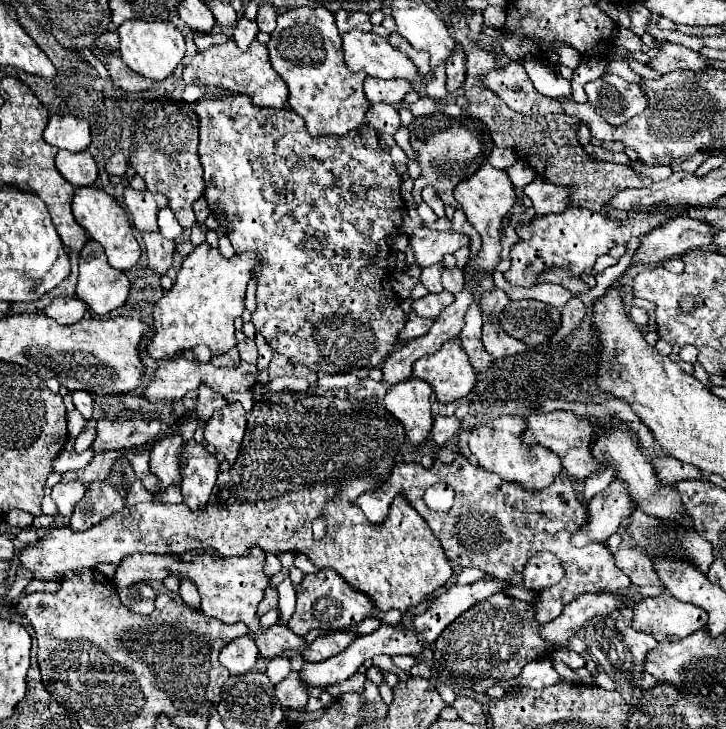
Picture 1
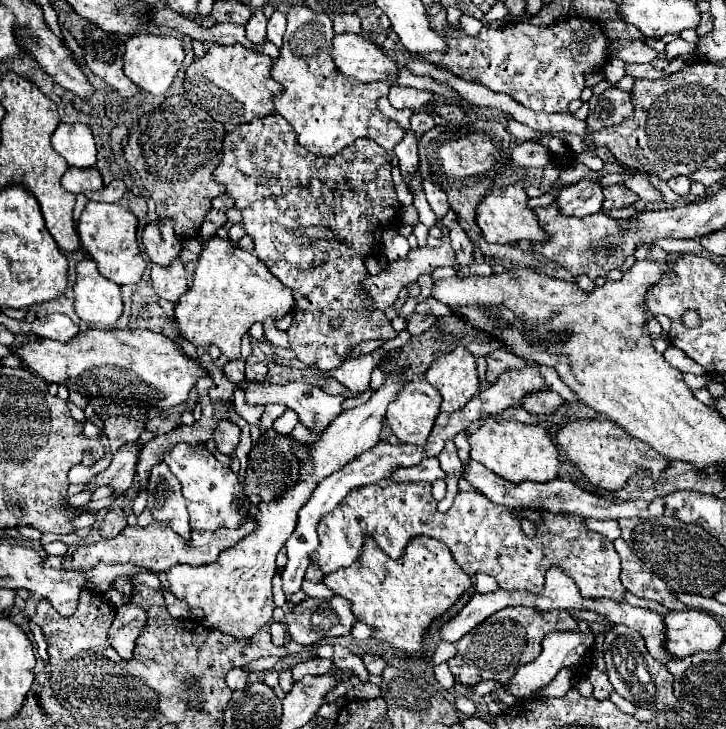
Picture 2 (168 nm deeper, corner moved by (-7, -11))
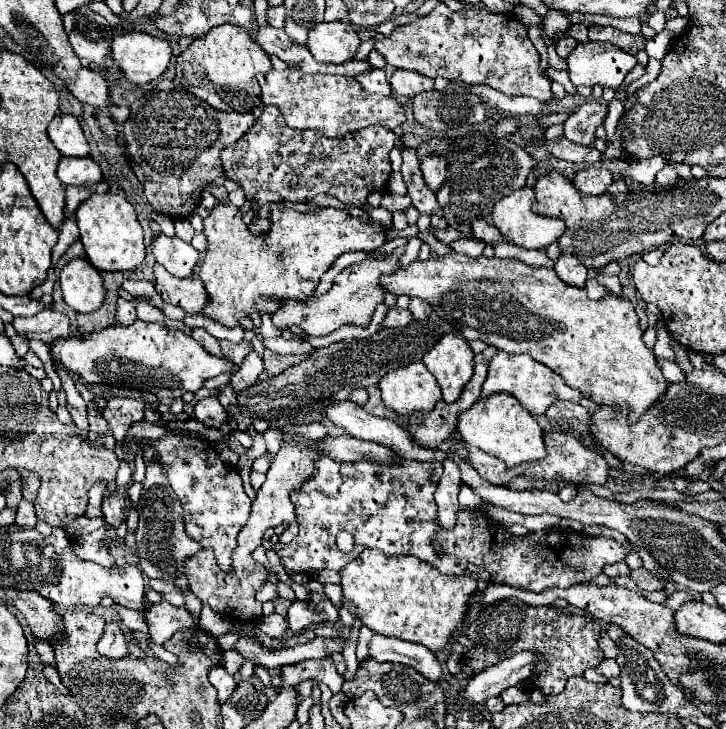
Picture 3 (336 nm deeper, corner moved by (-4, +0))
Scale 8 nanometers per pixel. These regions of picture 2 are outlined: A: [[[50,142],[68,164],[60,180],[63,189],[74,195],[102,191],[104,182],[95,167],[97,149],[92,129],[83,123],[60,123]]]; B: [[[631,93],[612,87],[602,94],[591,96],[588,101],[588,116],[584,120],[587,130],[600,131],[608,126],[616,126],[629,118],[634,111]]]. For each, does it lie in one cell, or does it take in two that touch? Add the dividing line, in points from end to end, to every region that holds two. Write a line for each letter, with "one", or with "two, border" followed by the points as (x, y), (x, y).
A: two, border (68, 166), (81, 167), (94, 167)
B: one

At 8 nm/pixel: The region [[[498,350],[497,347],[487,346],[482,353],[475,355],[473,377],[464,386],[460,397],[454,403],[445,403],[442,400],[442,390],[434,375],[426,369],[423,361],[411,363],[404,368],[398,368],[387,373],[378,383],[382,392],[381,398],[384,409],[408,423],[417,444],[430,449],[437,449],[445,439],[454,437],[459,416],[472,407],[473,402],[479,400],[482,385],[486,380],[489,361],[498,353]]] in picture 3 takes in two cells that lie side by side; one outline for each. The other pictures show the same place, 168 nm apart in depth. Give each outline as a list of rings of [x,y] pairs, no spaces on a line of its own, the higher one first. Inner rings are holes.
[[[487,346],[482,353],[475,355],[473,377],[470,379],[470,381],[468,381],[466,386],[464,386],[460,397],[458,397],[454,403],[445,403],[444,400],[440,399],[432,411],[428,413],[415,412],[407,418],[406,422],[408,423],[408,426],[411,429],[414,437],[416,438],[417,444],[430,449],[437,449],[440,444],[445,441],[445,439],[454,437],[456,422],[458,421],[459,416],[461,416],[465,410],[472,407],[473,402],[479,400],[482,385],[484,380],[486,380],[489,361],[494,355],[496,355],[496,353],[498,353],[498,350],[499,349],[497,349],[497,347]]]
[[[423,361],[387,373],[378,383],[378,387],[382,392],[384,409],[404,421],[412,413],[432,411],[442,399],[442,390]]]

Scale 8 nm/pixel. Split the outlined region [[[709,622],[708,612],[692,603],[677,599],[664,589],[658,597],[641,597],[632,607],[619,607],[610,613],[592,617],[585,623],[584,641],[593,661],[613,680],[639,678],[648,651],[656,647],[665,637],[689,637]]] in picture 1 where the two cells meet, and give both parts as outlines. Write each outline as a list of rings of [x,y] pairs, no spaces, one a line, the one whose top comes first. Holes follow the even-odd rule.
[[[664,589],[658,597],[641,597],[633,608],[632,626],[636,631],[652,635],[657,642],[663,641],[665,637],[689,637],[700,629],[704,629],[709,622],[708,612],[692,603],[686,603],[677,599]]]
[[[627,605],[610,613],[592,617],[592,620],[585,623],[583,639],[588,647],[587,651],[592,655],[598,669],[604,670],[613,680],[639,678],[644,671],[644,659],[648,651],[659,644],[652,635],[636,631],[632,626],[632,618],[633,608]]]

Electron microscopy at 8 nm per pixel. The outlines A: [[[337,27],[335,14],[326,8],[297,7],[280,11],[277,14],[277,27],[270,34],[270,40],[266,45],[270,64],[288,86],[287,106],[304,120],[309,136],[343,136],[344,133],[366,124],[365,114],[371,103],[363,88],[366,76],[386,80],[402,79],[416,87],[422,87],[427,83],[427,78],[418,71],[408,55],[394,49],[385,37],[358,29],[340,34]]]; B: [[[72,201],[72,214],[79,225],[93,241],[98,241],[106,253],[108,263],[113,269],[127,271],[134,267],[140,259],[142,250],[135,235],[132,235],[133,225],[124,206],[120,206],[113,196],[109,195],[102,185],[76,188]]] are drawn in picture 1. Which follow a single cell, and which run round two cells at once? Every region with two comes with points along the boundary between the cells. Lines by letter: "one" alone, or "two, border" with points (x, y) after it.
A: two, border (341, 34), (341, 49), (344, 63), (351, 70), (363, 70), (368, 75)
B: one

